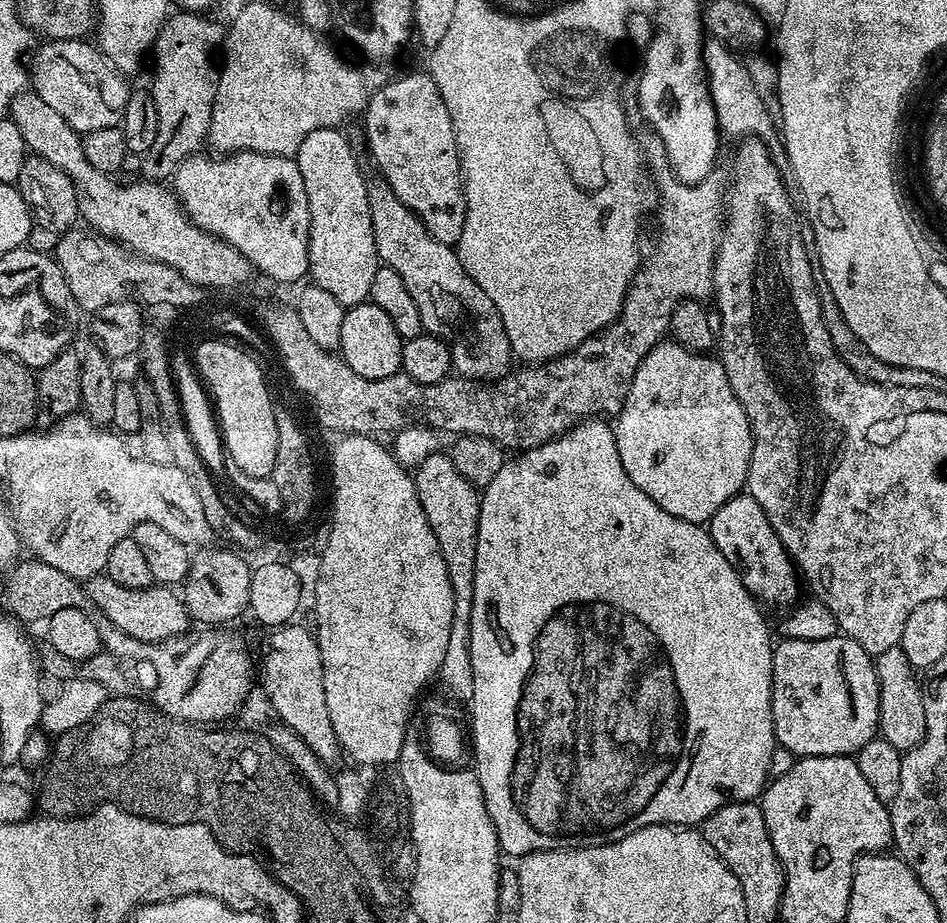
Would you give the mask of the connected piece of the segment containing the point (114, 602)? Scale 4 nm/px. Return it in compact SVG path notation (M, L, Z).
M101 574L87 581L86 589L102 614L106 614L118 630L122 630L130 638L141 640L146 644L158 644L176 636L183 636L189 631L188 608L177 593L176 596L172 593L175 591L171 587L132 588L128 584L114 582L114 578L110 578L107 574Z

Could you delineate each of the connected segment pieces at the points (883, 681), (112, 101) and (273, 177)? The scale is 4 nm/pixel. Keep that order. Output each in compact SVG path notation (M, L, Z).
M894 647L882 650L880 656L875 657L876 677L880 691L880 726L879 735L890 746L894 746L903 754L910 751L918 742L924 740L926 734L926 706L924 705L924 690L922 680L917 669L913 668L910 658L901 648Z
M45 39L40 49L37 47L30 56L30 88L42 102L46 102L78 133L90 130L106 130L115 128L125 119L126 102L130 95L130 87L122 73L115 68L107 56L100 51L95 43L87 44L87 39L50 40Z
M229 152L213 157L204 155L189 156L180 164L174 177L174 191L184 205L184 213L211 236L234 246L234 250L241 252L259 275L261 272L280 284L303 281L308 276L310 210L304 179L295 159L261 152Z

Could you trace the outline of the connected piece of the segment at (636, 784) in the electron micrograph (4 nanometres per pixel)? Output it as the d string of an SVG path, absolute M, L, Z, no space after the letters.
M589 418L589 419L586 419L586 420L582 420L582 421L580 421L580 423L578 423L578 424L576 424L576 425L575 425L575 427L573 427L573 428L569 428L569 429L568 429L568 431L567 431L567 432L564 432L564 433L563 433L563 434L562 434L562 435L561 435L561 436L556 436L556 437L554 437L554 438L553 438L553 439L552 439L552 440L551 440L551 441L550 441L550 442L546 442L546 443L545 443L545 444L543 444L543 445L542 445L542 446L538 446L538 447L537 447L537 448L525 448L525 449L523 449L523 451L521 451L521 452L520 452L520 453L519 453L519 454L516 454L516 455L513 455L513 456L516 456L516 457L514 457L514 458L513 458L513 460L512 460L512 457L511 457L511 458L508 458L508 459L505 459L505 462L504 462L504 464L503 464L503 465L502 465L502 467L500 467L500 469L499 469L499 470L498 470L498 474L494 474L494 478L493 478L493 479L492 479L492 481L491 481L491 482L489 482L489 483L488 483L488 484L487 484L487 485L486 485L486 486L485 486L485 487L484 487L484 488L483 488L483 489L482 489L482 491L481 491L481 492L480 492L480 513L479 513L479 514L478 514L478 534L477 534L477 535L476 535L476 553L475 553L475 554L474 554L474 602L473 602L473 603L472 603L472 609L471 609L471 610L470 610L470 662L471 662L471 663L472 663L472 665L473 665L473 666L474 666L474 694L473 694L473 695L472 695L472 699L471 699L471 701L470 701L470 707L472 707L472 738L471 738L471 734L470 734L470 748L471 748L471 750L472 750L472 748L473 748L473 750L474 750L474 751L476 751L476 765L474 765L474 771L475 771L475 773L476 773L476 777L477 777L477 778L478 778L478 782L479 782L479 783L480 783L480 785L481 785L481 786L482 786L482 794L483 794L483 795L484 795L484 801L485 801L485 802L486 802L486 810L487 810L487 811L488 811L488 813L489 813L489 814L490 814L490 818L491 818L491 819L492 819L492 821L493 821L493 822L494 822L494 830L495 830L495 831L496 831L496 833L497 833L497 834L498 834L498 842L499 842L499 843L500 843L500 851L501 851L501 853L503 853L503 855L504 855L504 856L505 856L505 857L508 857L508 856L513 856L513 858L519 858L519 857L521 857L521 856L528 856L528 855L530 855L530 854L531 854L531 853L532 853L532 852L545 852L545 851L546 851L546 850L550 850L550 849L551 849L551 848L558 848L558 849L561 849L561 850L563 850L563 849L566 849L566 848L592 848L592 847L593 847L593 846L594 846L594 845L596 845L596 844L609 844L609 843L610 843L610 842L614 842L614 841L615 841L615 840L620 840L620 839L621 839L621 838L622 838L622 837L623 837L623 836L625 836L625 835L626 835L626 834L630 834L630 833L631 833L631 832L633 832L633 831L634 831L634 830L638 830L638 829L639 829L639 828L645 828L645 827L646 827L646 826L650 826L650 825L651 825L651 824L687 824L687 825L689 825L689 826L700 826L700 825L703 825L703 823L704 823L704 820L705 820L705 819L706 819L706 818L710 818L710 814L714 814L714 810L718 810L718 809L719 809L719 808L721 808L721 807L722 807L722 806L726 806L726 805L727 805L727 804L730 804L730 803L732 803L732 802L742 802L742 801L743 801L743 800L750 800L750 801L755 801L755 800L756 800L756 799L757 799L757 797L759 797L759 796L760 796L760 795L761 795L761 793L763 793L763 791L764 791L764 789L765 789L765 787L766 787L766 785L767 785L767 784L768 784L768 783L769 783L769 780L770 780L770 777L769 777L769 775L768 775L768 771L769 771L769 770L770 770L770 754L774 754L774 750L775 750L775 749L776 749L776 747L778 747L778 745L777 745L777 743L776 743L776 735L775 735L775 734L774 734L774 722L773 722L773 721L772 721L772 649L773 649L773 647L774 647L774 640L771 640L771 638L770 638L770 637L768 637L768 624L767 624L767 622L766 622L766 621L764 621L764 616L763 616L763 614L762 614L762 613L760 613L760 608L761 608L761 605L760 605L760 604L759 604L759 603L758 603L758 601L757 601L757 599L756 599L756 597L755 597L755 596L753 596L753 595L752 595L752 593L751 593L751 592L748 592L748 591L747 591L747 590L746 590L746 586L745 586L745 585L744 585L744 583L743 583L743 582L742 582L742 578L738 578L738 574L737 574L737 573L736 573L736 571L735 571L735 570L734 570L734 566L730 566L730 562L726 562L726 558L725 558L725 557L724 557L724 555L723 555L723 554L722 554L722 550L718 550L718 546L714 546L714 538L713 538L713 537L712 537L712 535L710 535L710 534L709 534L709 532L708 532L708 530L707 530L707 527L705 527L705 525L704 525L704 524L695 524L695 523L694 523L694 522L686 522L686 521L685 521L685 520L683 520L683 519L682 519L682 518L678 518L678 517L677 517L677 516L675 516L675 515L674 515L674 514L670 514L670 513L669 513L669 512L667 512L667 511L666 511L666 510L662 510L662 506L658 506L658 502L654 502L654 501L653 501L653 500L651 500L651 499L650 499L650 498L649 498L649 496L648 496L648 495L646 495L646 494L645 494L645 492L644 492L644 491L643 491L643 490L642 490L642 489L640 489L640 488L639 488L639 487L638 487L638 486L634 486L634 482L633 482L633 481L632 481L632 480L631 480L631 479L630 479L630 477L629 477L629 476L628 476L628 475L627 475L627 474L626 474L626 470L625 470L625 469L624 469L624 467L623 467L623 466L622 466L622 458L618 458L618 446L617 446L617 445L616 445L616 434L615 434L615 431L614 431L614 428L613 428L613 425L612 425L612 424L611 424L611 423L609 423L609 421L608 421L608 424L607 424L607 422L606 422L606 421L604 421L604 420L607 420L607 419L604 419L604 418Z

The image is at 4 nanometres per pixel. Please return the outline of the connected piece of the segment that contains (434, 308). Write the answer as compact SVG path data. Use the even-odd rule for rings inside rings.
M383 179L369 183L368 201L379 263L402 277L410 298L414 298L414 306L418 306L424 332L447 344L455 375L481 382L495 382L507 376L514 357L506 326L502 326L502 318L486 290L466 274L455 247L438 242Z

